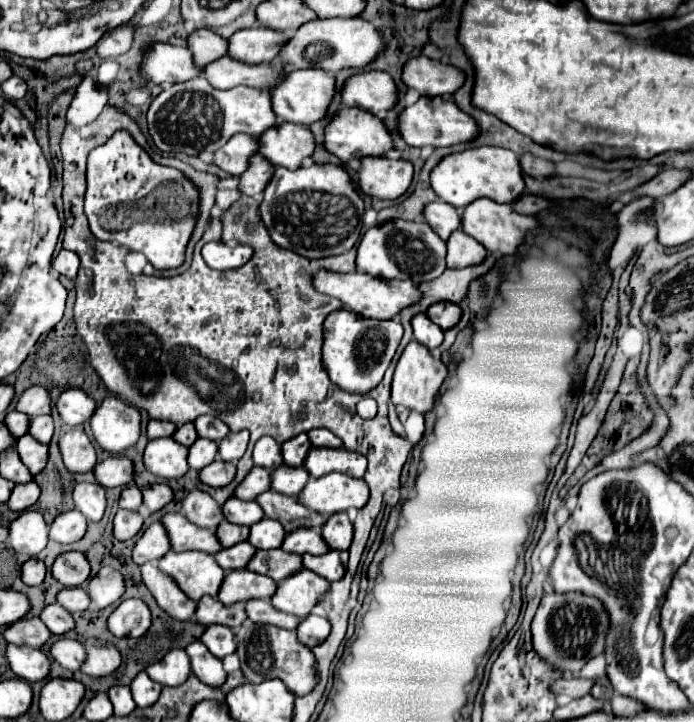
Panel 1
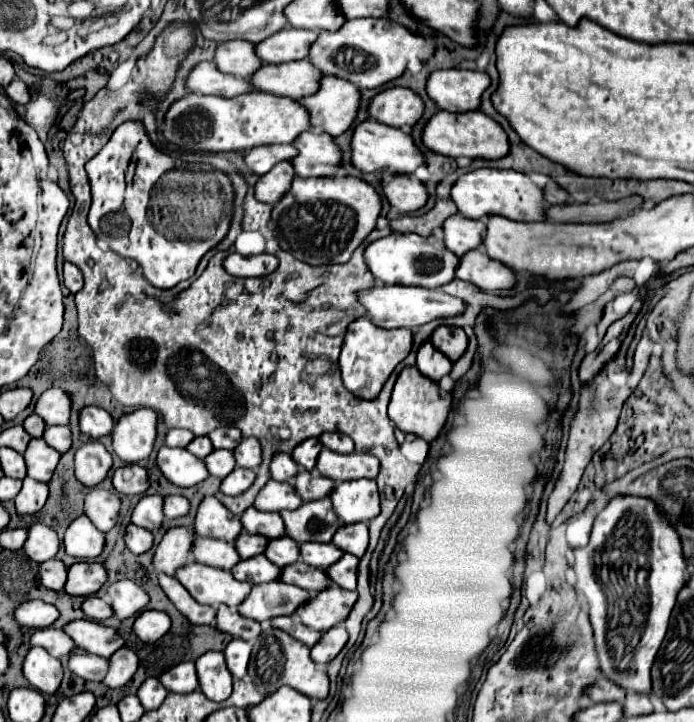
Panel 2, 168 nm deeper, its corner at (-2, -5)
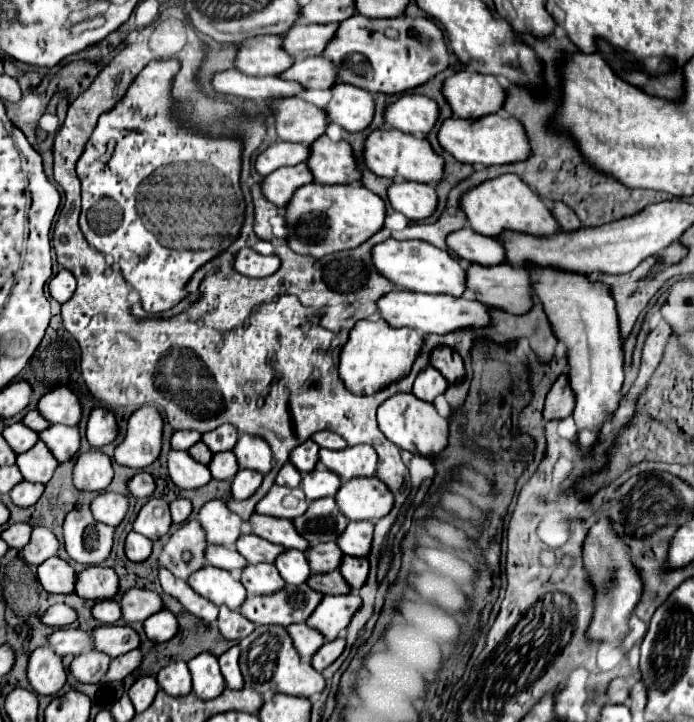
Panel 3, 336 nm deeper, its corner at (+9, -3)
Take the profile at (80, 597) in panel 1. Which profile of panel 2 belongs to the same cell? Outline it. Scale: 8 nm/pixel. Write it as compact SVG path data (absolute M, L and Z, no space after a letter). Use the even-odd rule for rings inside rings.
M89 597L85 603L83 603L83 613L87 619L93 619L93 621L103 621L103 619L109 619L113 615L113 609L107 601L99 599L99 597Z

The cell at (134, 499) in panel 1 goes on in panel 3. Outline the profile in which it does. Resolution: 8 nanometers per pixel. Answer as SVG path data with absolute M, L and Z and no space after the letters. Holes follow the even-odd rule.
M148 499L146 505L140 509L136 521L134 521L134 531L148 537L148 539L158 539L168 533L172 525L168 503L164 499Z

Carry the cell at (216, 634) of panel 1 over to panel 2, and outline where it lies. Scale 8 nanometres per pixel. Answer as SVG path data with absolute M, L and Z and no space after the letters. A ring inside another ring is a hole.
M233 639L223 653L225 653L225 661L227 661L227 667L229 667L231 675L235 679L243 679L245 673L247 673L251 643L243 641L243 639Z

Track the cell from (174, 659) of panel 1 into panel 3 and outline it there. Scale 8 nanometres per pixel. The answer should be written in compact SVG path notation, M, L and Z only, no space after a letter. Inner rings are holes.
M172 663L166 665L158 675L158 685L162 691L166 691L168 695L188 695L192 691L192 683L190 683L190 671L186 667L186 663Z

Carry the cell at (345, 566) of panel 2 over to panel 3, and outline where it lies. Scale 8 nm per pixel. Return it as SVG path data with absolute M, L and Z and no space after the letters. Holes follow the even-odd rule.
M344 555L344 561L340 561L338 571L344 579L348 579L348 585L352 585L352 591L358 591L368 577L368 559Z

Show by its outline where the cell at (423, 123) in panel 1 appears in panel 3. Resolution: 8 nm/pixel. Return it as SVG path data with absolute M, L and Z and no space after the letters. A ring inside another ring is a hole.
M490 113L480 119L448 117L442 121L438 129L438 143L444 151L448 151L462 163L502 165L502 163L524 161L528 157L528 141L520 121L516 121L514 117L502 117L498 113Z

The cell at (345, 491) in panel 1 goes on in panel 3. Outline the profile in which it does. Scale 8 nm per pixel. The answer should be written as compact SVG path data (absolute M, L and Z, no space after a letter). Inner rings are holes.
M354 477L340 485L334 495L336 505L348 521L378 521L394 503L392 493L378 477Z

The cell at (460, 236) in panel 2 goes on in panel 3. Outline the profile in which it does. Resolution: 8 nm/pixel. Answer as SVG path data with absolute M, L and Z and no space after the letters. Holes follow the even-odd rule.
M466 225L458 233L450 233L446 245L464 261L476 261L482 265L498 265L504 261L504 247L486 235L476 233Z

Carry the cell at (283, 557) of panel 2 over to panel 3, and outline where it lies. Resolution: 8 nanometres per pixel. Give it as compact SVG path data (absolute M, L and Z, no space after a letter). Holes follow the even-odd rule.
M286 549L286 553L280 553L280 557L276 557L274 565L280 571L282 579L286 583L292 583L292 585L304 583L312 573L308 563L306 563L304 553L298 549Z

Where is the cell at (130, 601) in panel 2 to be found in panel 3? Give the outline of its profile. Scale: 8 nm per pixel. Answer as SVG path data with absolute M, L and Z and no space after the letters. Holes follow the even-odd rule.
M138 587L126 589L118 603L122 607L122 619L126 623L134 623L134 621L142 623L146 617L162 609L162 599L156 591L138 589Z

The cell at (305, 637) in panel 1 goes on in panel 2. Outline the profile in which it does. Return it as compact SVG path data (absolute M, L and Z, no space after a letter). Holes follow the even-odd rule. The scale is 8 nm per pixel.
M343 625L333 627L331 631L323 633L321 641L311 649L311 659L315 663L327 665L329 661L333 661L339 655L339 651L345 647L347 639L349 639L349 635L347 635L347 631L345 631Z

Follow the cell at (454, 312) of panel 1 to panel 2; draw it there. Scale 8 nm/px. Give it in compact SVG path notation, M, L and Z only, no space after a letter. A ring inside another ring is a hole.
M437 327L437 331L431 337L431 343L437 351L441 351L447 359L453 363L465 353L467 349L467 335L459 327Z

